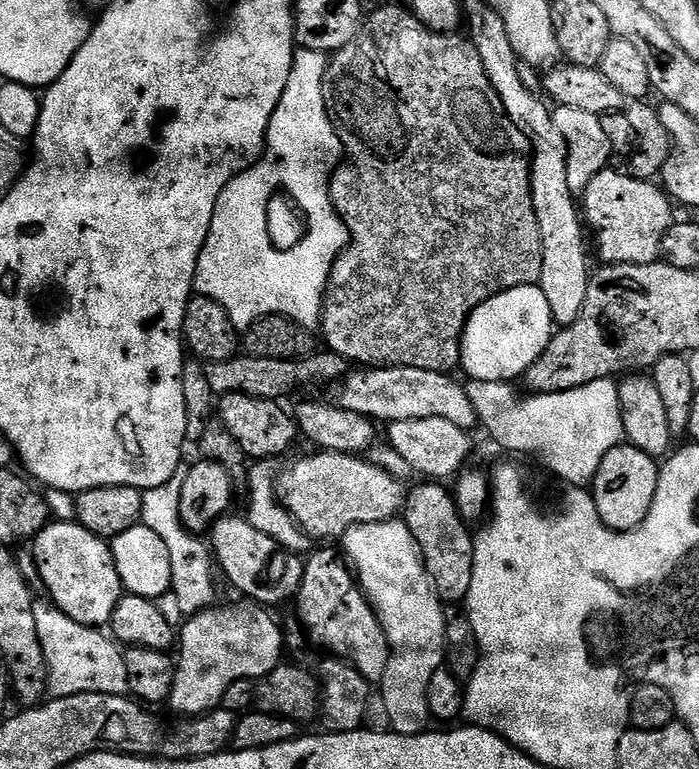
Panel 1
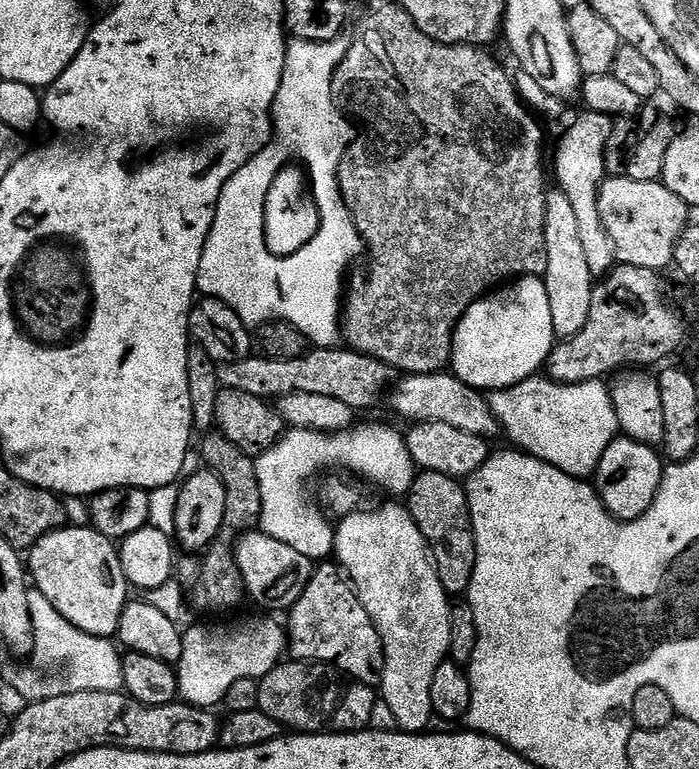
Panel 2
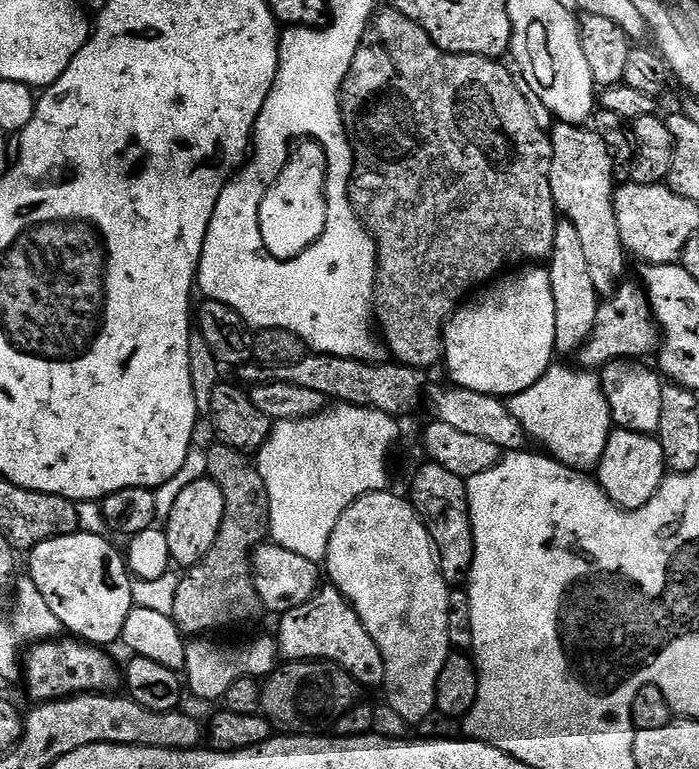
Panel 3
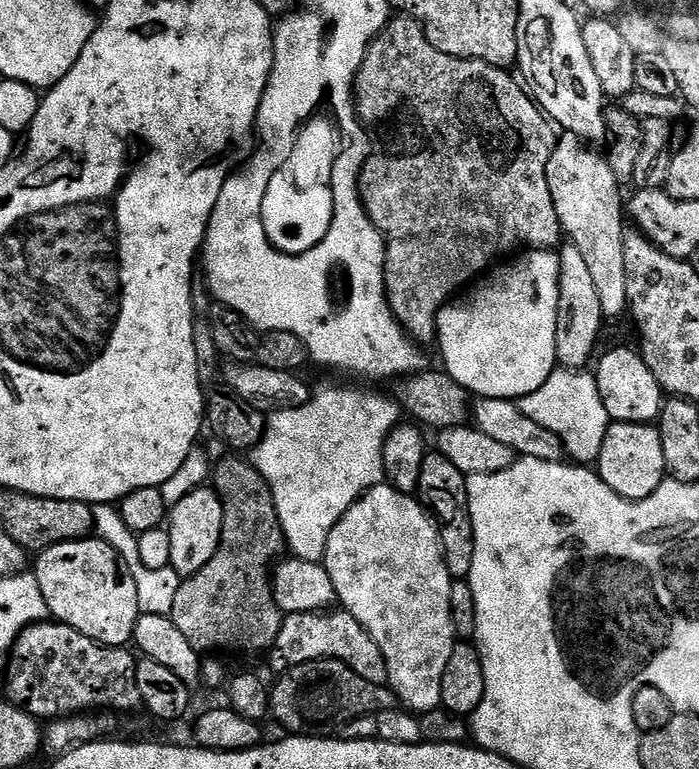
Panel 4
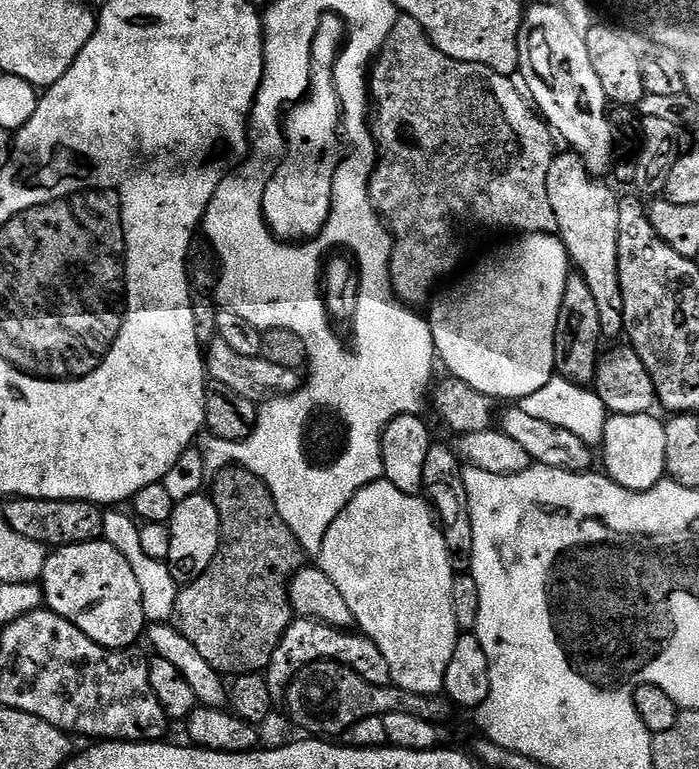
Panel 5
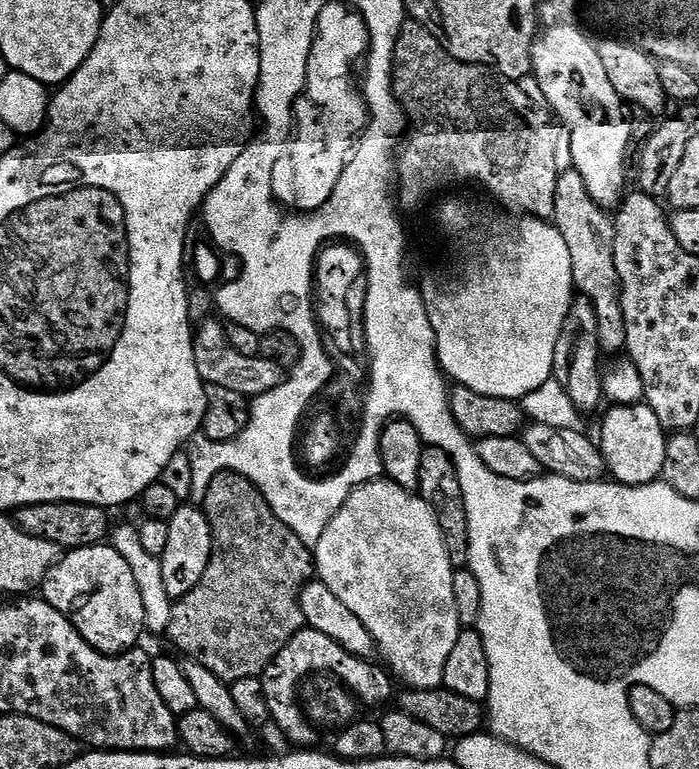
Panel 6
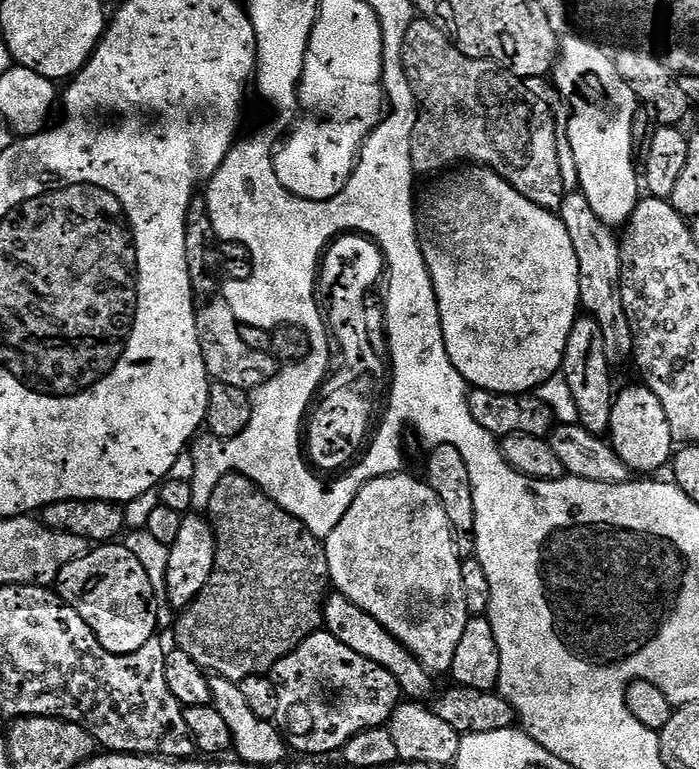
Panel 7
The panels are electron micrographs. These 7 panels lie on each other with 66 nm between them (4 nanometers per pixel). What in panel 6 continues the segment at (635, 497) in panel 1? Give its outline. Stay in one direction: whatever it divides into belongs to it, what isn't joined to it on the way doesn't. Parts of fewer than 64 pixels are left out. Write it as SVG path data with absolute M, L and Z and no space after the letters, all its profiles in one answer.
M641 402L630 405L609 407L600 424L600 444L598 452L608 463L608 468L613 472L615 479L622 484L650 484L661 479L666 462L665 425L660 423L658 414Z

